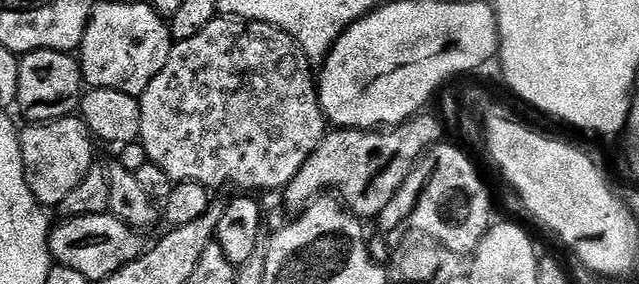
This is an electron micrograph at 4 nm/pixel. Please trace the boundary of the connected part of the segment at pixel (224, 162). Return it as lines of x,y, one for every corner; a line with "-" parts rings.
219,16
199,36
191,36
191,40
174,42
171,56
167,56
167,64
163,64
163,72
155,76
140,94
142,110
142,130
139,146
145,149
145,154
170,178
170,183
198,182
210,188
216,186
234,186
237,192
255,192
253,190
284,191
290,180
303,168
303,164
315,152
315,148
325,139
327,133
327,119
321,111
321,101
317,95
317,78
312,70
311,60
299,48
299,44
287,32
278,26
266,22
250,22
239,18

